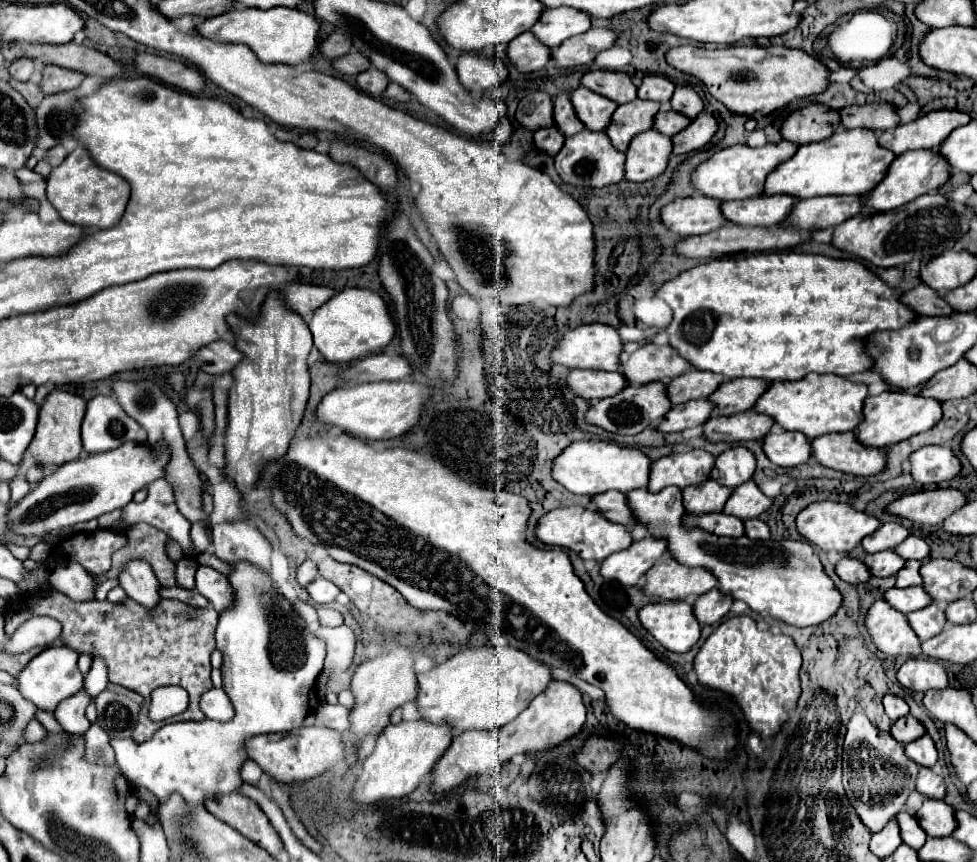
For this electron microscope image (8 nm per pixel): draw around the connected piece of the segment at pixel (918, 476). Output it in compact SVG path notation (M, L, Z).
M927 445L911 457L911 475L917 483L943 483L959 475L961 461L949 445Z

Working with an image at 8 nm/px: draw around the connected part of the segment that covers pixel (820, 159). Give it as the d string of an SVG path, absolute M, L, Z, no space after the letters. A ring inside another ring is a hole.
M837 129L825 141L801 145L789 161L771 171L765 183L765 195L789 193L797 199L821 195L865 195L883 181L893 159L891 151L879 147L877 131Z

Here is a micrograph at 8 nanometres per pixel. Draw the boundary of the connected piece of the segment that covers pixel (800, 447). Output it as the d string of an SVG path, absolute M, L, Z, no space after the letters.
M791 431L779 435L769 433L763 441L763 449L769 461L779 467L795 467L811 459L811 441L803 439L803 435L791 435Z

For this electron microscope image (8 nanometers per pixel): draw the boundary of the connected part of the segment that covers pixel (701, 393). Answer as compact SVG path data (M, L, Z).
M687 371L669 383L669 399L675 405L691 399L707 399L721 381L723 379L719 375L711 375L711 371Z

